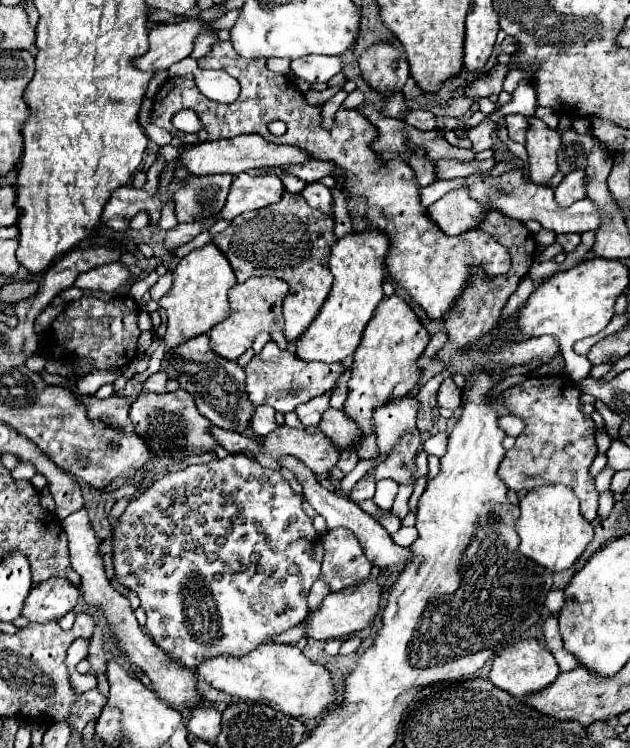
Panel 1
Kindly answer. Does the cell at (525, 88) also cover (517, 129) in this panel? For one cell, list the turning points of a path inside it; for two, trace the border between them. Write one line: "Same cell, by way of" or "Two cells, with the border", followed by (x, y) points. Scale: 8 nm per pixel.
Two cells, with the border (506, 118), (508, 115), (511, 114), (522, 114), (529, 118)

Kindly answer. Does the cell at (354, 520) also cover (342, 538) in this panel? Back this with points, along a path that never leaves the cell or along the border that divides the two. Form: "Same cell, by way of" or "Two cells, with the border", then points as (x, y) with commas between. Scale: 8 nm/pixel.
Two cells, with the border (329, 530), (346, 528), (353, 531), (366, 557), (373, 566)

